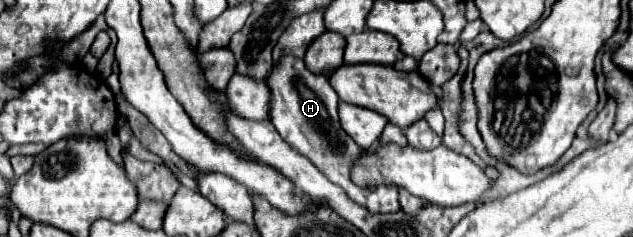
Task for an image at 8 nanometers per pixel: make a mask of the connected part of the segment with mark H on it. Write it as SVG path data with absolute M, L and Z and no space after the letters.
M285 56L283 60L277 60L273 64L273 70L265 82L271 92L269 118L287 144L291 144L303 156L307 156L331 182L339 184L353 202L365 206L371 212L385 214L401 210L395 186L379 186L377 190L363 190L355 188L355 184L351 182L349 172L353 168L353 162L361 154L361 146L357 146L355 140L347 136L347 132L343 132L339 124L339 114L337 114L339 98L335 90L329 86L327 76L313 74L311 70L307 70L301 58L295 60L295 56Z

